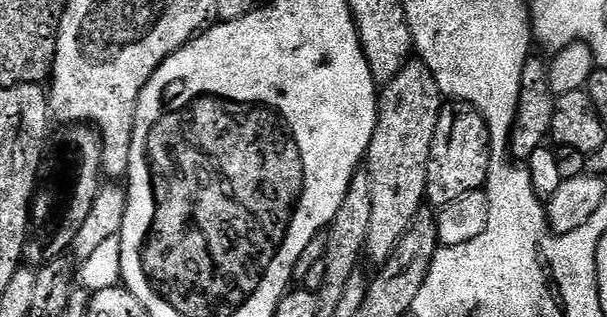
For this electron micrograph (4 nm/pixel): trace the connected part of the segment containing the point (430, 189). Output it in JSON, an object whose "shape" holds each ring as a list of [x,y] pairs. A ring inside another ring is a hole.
{"shape":[[[453,100],[438,115],[432,146],[428,152],[428,183],[426,197],[436,207],[458,199],[458,195],[477,192],[488,177],[490,142],[488,129],[480,112],[473,105]]]}

